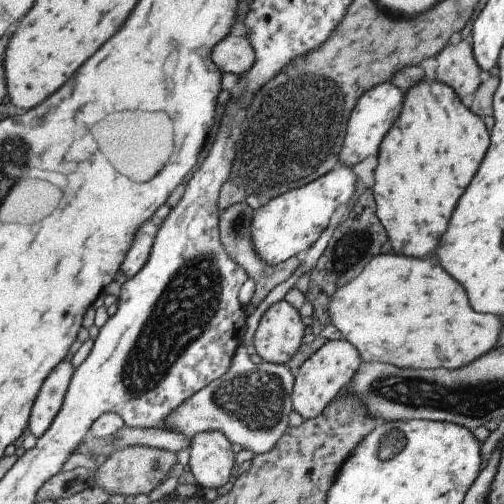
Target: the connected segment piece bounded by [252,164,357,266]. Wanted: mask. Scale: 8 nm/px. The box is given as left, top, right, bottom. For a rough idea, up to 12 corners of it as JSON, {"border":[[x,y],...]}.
{"border":[[335,169],[254,212],[254,246],[270,266],[302,257],[354,196]]}

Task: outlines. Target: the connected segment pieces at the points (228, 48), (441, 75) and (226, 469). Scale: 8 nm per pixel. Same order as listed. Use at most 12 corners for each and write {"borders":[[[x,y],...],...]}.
{"borders":[[[232,34],[214,62],[224,72],[248,74],[257,50],[246,36]],[[471,44],[437,54],[436,80],[467,102],[484,77]],[[222,430],[197,434],[189,453],[202,488],[232,480],[236,452]]]}

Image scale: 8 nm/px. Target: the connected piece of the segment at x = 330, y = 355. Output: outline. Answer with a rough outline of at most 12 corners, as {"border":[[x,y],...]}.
{"border":[[327,340],[297,371],[295,411],[322,414],[353,380],[360,351]]}

